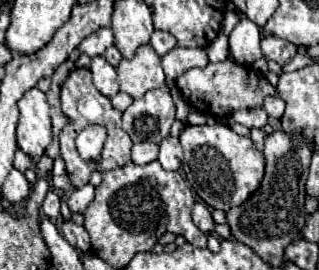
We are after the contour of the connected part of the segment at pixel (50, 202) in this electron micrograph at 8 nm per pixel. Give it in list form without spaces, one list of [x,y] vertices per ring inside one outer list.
[[[50,190],[42,202],[42,212],[46,218],[50,218],[52,222],[56,222],[60,218],[60,198]]]

